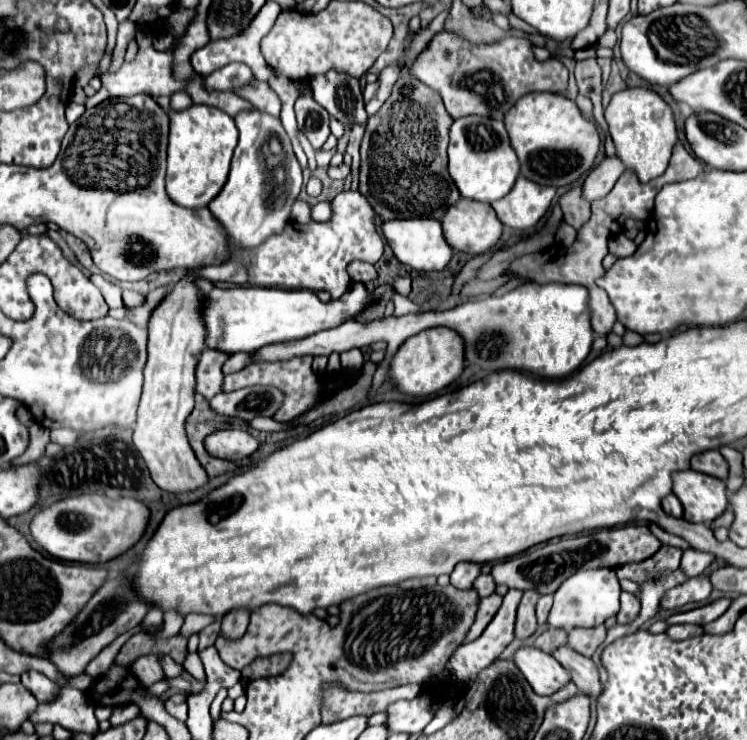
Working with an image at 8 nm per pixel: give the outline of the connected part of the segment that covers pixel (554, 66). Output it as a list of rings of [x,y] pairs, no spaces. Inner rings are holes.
[[[438,32],[424,52],[418,54],[410,66],[410,74],[436,90],[448,114],[462,118],[470,114],[502,120],[518,98],[528,92],[564,92],[568,84],[568,70],[560,60],[548,58],[544,62],[534,58],[532,42],[526,38],[508,36],[488,46],[472,46],[466,40]]]

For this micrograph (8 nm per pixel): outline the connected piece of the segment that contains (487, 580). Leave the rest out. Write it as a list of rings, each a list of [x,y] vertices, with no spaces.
[[[480,574],[480,578],[474,582],[474,588],[476,588],[478,594],[484,598],[484,596],[490,596],[490,594],[496,590],[496,582],[494,582],[492,576]]]

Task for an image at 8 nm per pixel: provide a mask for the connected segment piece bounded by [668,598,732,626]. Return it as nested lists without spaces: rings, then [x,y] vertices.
[[[718,598],[706,606],[700,606],[700,608],[694,608],[694,610],[688,610],[688,612],[678,612],[674,616],[668,618],[668,624],[698,624],[698,626],[704,626],[716,618],[720,618],[728,606],[730,606],[730,598]]]

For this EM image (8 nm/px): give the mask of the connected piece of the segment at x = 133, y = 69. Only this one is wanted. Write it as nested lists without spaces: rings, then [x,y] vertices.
[[[138,27],[136,32],[136,41],[138,44],[138,52],[136,60],[132,62],[124,62],[122,68],[116,74],[104,74],[102,76],[102,84],[108,88],[110,96],[134,96],[134,94],[148,94],[152,98],[158,96],[170,96],[176,90],[184,88],[184,82],[180,82],[174,74],[172,74],[172,56],[168,52],[160,52],[156,50],[152,44],[151,35],[142,27]]]

